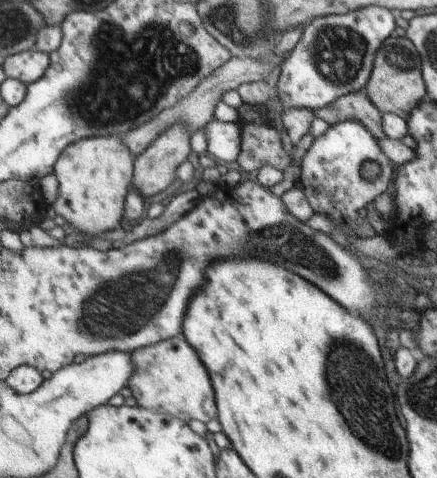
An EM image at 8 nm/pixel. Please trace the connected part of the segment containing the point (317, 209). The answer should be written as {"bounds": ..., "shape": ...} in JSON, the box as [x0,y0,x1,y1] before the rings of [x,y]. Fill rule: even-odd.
{"bounds":[298,119,396,238],"shape":[[[347,119],[333,123],[330,127],[317,139],[312,142],[311,147],[305,154],[301,162],[301,173],[298,178],[298,186],[308,199],[308,203],[312,207],[312,212],[316,215],[324,214],[323,218],[327,218],[329,222],[333,222],[336,235],[339,237],[351,236],[355,238],[369,238],[375,236],[373,226],[367,222],[367,217],[363,218],[363,222],[357,222],[357,208],[363,208],[369,200],[376,199],[379,194],[387,192],[387,188],[395,186],[396,168],[379,146],[378,139],[374,138],[363,124],[355,119]],[[365,160],[374,160],[381,166],[381,173],[373,181],[366,180],[361,175],[361,164]]]}

